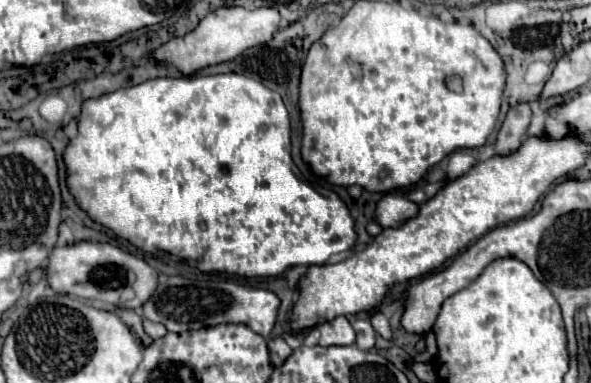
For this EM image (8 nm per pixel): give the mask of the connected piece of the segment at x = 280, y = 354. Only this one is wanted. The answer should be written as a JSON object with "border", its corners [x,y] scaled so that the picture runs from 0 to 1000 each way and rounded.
{"border":[[[479,885],[455,890],[455,932],[459,932],[459,948],[465,958],[475,958],[489,927],[492,927],[492,906]]]}

